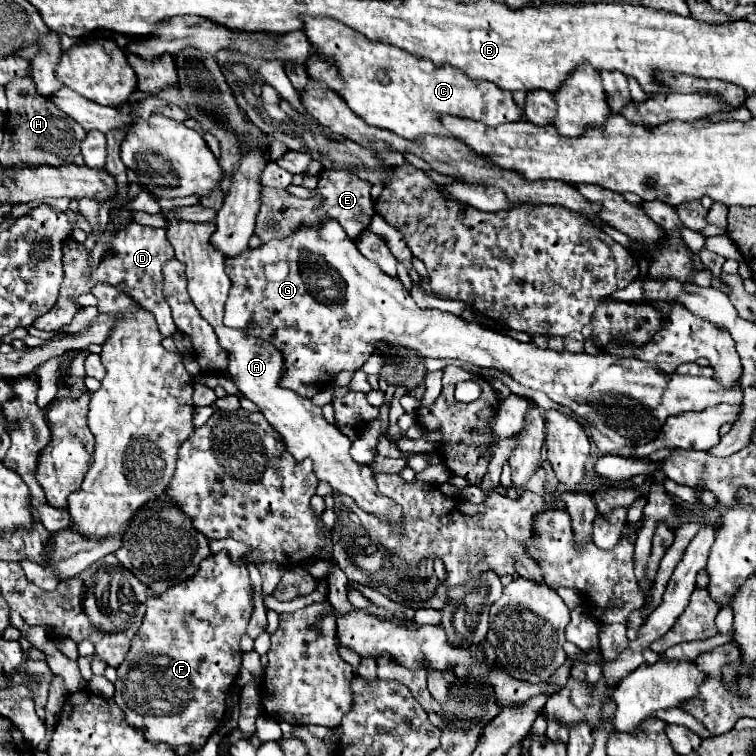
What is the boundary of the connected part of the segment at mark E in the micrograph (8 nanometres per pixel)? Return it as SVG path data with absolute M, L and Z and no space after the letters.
M323 170L318 181L317 196L313 202L301 200L287 192L285 188L271 188L271 186L261 186L261 208L257 214L257 224L255 224L255 234L263 240L269 242L273 238L287 238L293 232L297 232L301 226L311 226L319 228L325 220L337 220L341 228L347 232L351 240L359 240L361 234L369 228L371 216L375 214L373 200L369 196L371 184L365 184L363 180L355 180L347 170Z

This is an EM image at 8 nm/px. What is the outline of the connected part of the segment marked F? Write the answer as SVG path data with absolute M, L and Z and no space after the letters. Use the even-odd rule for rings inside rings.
M221 552L219 556L211 556L211 560L203 560L199 572L191 576L191 580L175 584L175 588L169 588L161 596L151 596L147 600L143 624L131 640L127 660L123 660L123 664L117 668L113 700L119 704L119 708L123 708L129 724L141 728L151 742L167 742L173 748L181 744L203 746L211 732L223 724L227 692L241 670L243 652L239 642L247 632L251 614L253 602L247 566L243 562L239 562L239 566L231 564L225 552ZM143 656L153 656L147 660L145 672Z

